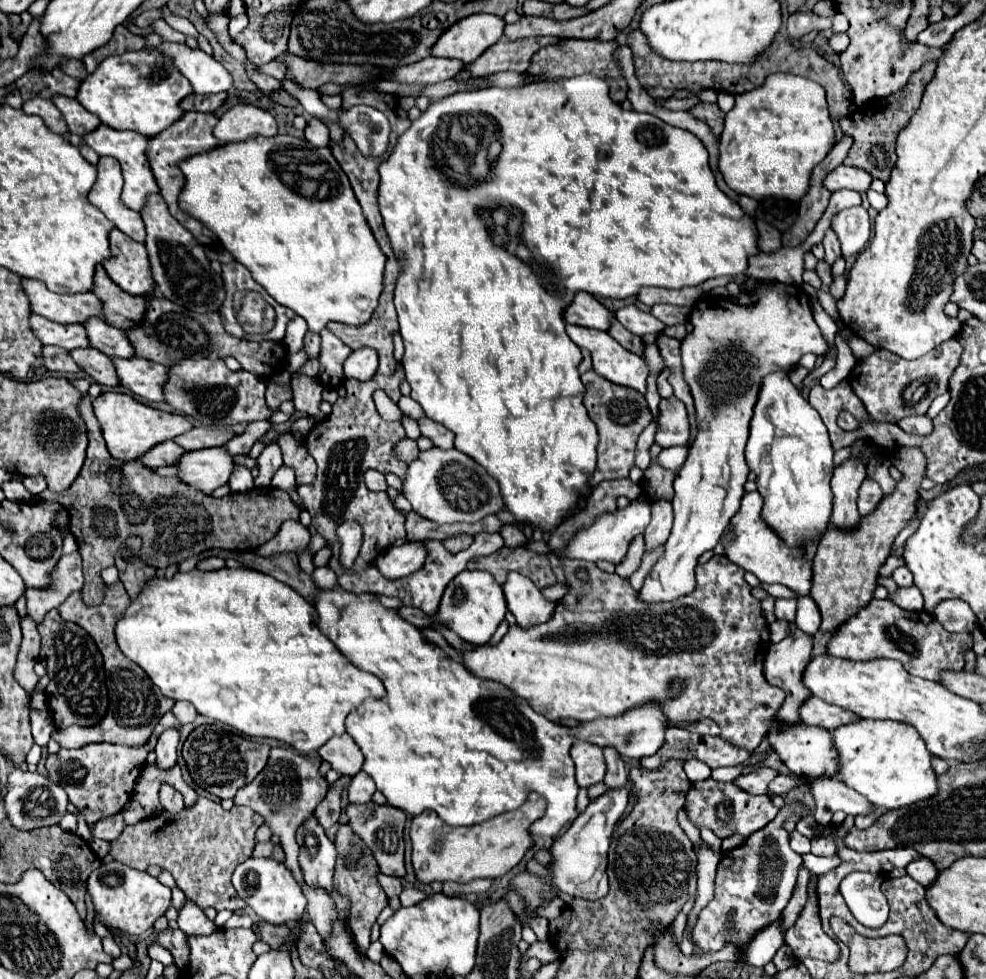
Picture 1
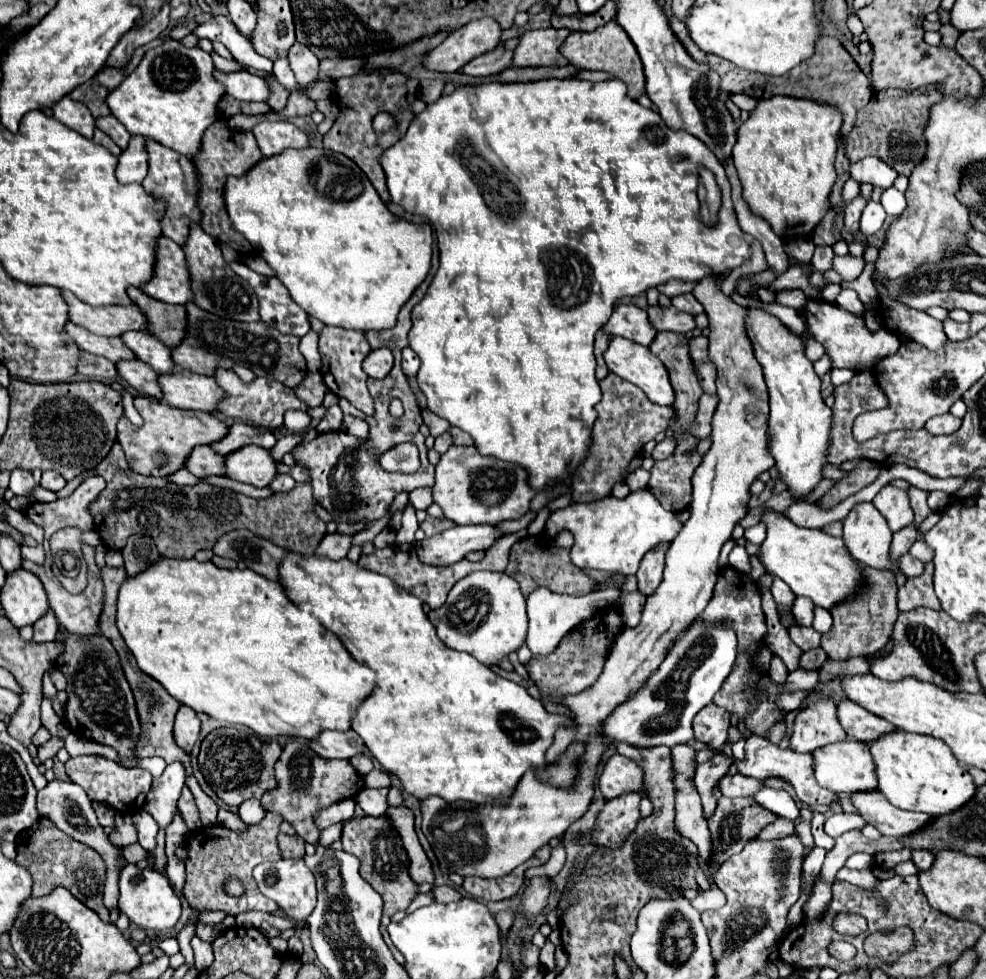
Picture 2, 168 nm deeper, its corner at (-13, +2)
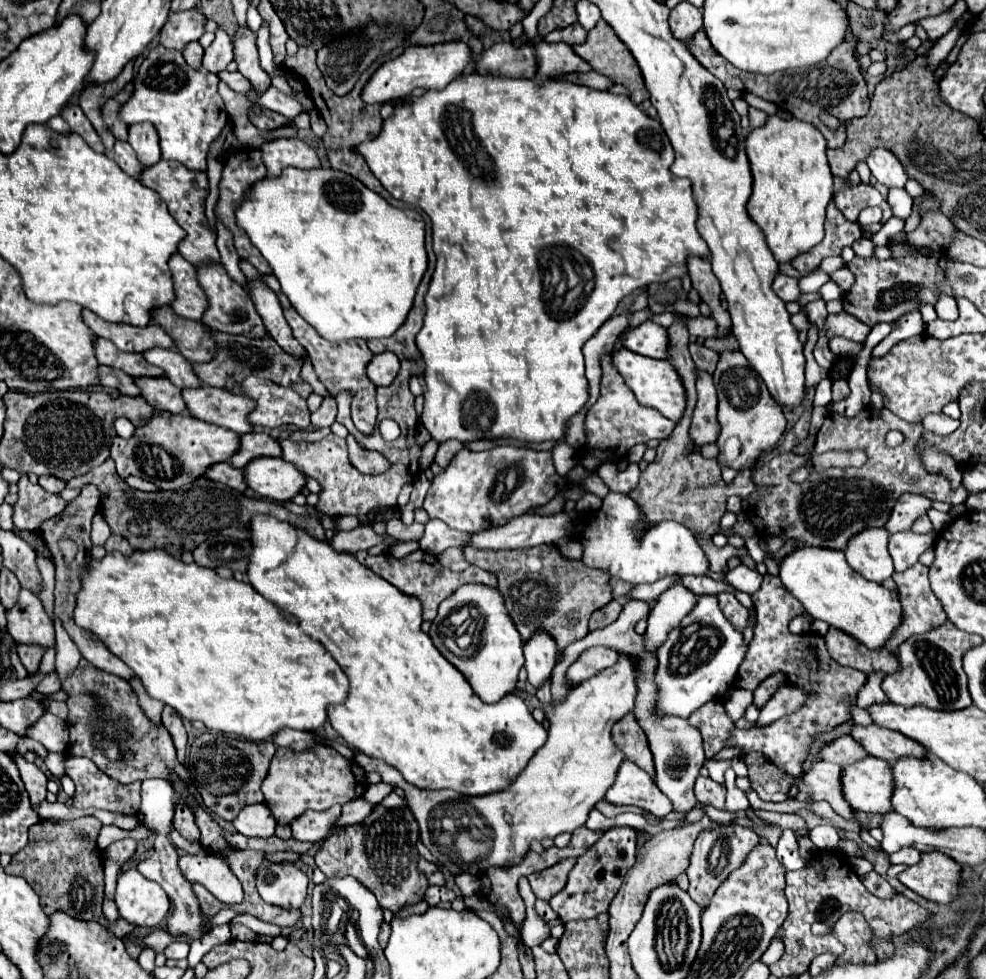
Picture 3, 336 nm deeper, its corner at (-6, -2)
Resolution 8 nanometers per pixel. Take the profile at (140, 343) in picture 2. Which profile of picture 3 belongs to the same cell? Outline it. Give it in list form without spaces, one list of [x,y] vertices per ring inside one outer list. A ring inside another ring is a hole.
[[[147,349],[143,357],[149,363],[161,367],[165,371],[165,377],[179,389],[201,385],[191,369],[191,363],[185,357],[181,357],[175,349]]]

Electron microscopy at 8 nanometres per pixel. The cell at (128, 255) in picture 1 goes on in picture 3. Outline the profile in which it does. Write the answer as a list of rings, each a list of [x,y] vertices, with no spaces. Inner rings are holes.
[[[173,253],[173,257],[169,259],[169,269],[175,285],[175,299],[171,303],[171,309],[181,317],[201,321],[207,297],[197,283],[195,267],[189,261],[185,261],[179,253]]]

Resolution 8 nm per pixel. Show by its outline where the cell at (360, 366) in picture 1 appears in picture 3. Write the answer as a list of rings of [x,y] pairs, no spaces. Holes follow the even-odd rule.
[[[389,351],[375,355],[367,365],[367,377],[375,385],[389,385],[395,379],[397,371],[399,371],[399,361]]]

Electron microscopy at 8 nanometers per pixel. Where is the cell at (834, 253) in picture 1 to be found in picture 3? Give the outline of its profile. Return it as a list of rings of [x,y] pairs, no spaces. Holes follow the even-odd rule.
[[[857,185],[857,187],[847,187],[843,191],[835,193],[835,205],[841,209],[845,219],[857,221],[857,215],[861,209],[871,207],[871,205],[885,205],[885,199],[881,193],[871,187],[871,185]]]

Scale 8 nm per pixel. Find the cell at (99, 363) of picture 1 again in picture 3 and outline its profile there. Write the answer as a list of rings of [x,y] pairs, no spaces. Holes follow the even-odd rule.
[[[135,377],[135,385],[141,389],[141,397],[155,409],[169,413],[183,413],[185,403],[181,399],[181,389],[175,387],[165,377]]]

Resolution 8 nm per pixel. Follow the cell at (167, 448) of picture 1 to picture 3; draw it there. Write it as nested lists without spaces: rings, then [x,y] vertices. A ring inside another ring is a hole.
[[[215,463],[211,465],[207,471],[205,471],[205,477],[211,479],[211,481],[219,481],[219,483],[225,483],[229,485],[231,489],[237,489],[237,491],[245,491],[247,485],[241,477],[241,469],[233,469],[229,463]]]

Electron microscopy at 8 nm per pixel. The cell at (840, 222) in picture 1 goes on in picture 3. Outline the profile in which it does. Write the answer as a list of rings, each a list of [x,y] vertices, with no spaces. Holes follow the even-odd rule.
[[[867,207],[867,209],[863,209],[859,213],[859,219],[857,219],[857,223],[861,227],[871,225],[871,223],[877,223],[877,221],[881,221],[881,207]]]

